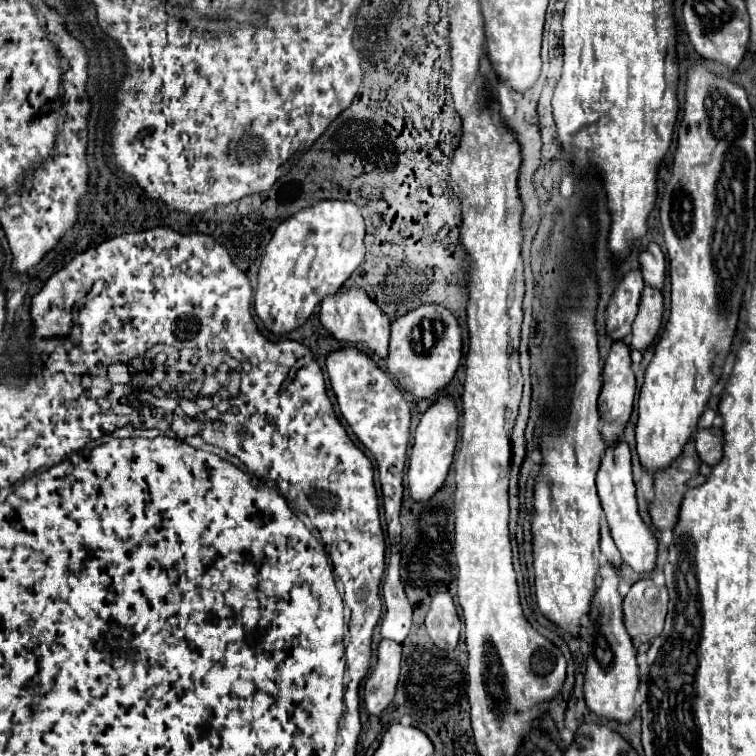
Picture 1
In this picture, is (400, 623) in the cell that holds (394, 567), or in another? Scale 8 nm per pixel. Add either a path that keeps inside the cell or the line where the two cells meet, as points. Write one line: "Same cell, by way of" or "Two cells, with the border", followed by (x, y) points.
Same cell, by way of (398, 590)

